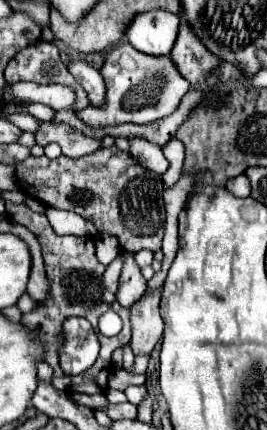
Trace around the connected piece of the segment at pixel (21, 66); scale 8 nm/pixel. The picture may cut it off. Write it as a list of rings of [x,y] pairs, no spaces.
[[[38,40],[16,54],[16,82],[36,84],[64,84],[76,92],[74,112],[88,106],[84,88],[72,78],[60,60],[60,48],[54,42]]]

